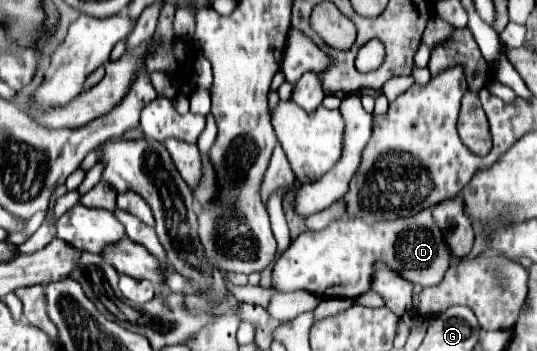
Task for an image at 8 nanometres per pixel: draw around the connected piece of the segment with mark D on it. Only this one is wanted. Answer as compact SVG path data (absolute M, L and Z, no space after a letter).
M423 210L423 214L415 214L415 218L377 222L375 226L367 226L365 222L353 218L339 218L319 232L303 232L297 236L297 240L289 246L289 250L285 250L281 258L277 258L271 270L271 288L275 292L307 290L321 298L357 298L371 290L375 260L385 262L387 266L403 274L403 278L407 278L413 284L421 284L423 288L439 284L443 280L447 266L451 264L449 250L443 242L443 236L439 234L439 228L435 226L435 220L431 218L431 210Z

